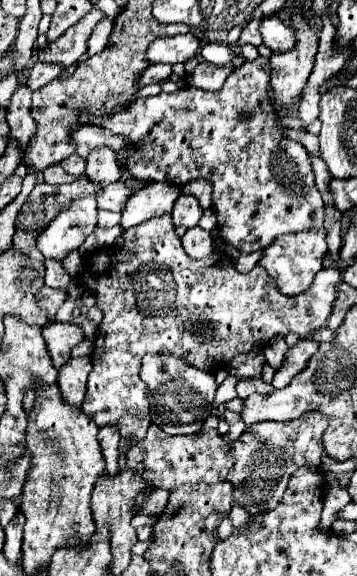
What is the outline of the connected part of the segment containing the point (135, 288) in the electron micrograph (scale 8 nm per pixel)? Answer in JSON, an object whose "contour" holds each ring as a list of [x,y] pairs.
{"contour":[[[163,213],[161,217],[153,217],[141,225],[135,225],[133,229],[125,229],[121,247],[109,247],[109,251],[99,249],[97,253],[89,255],[79,279],[85,289],[95,291],[97,307],[103,311],[103,321],[99,325],[95,351],[91,357],[93,371],[89,373],[89,389],[81,409],[99,427],[111,423],[119,429],[119,451],[123,453],[145,439],[151,425],[147,387],[139,377],[143,355],[175,355],[185,363],[211,373],[213,369],[227,367],[239,353],[265,349],[277,335],[297,333],[301,339],[311,337],[315,331],[325,327],[331,315],[333,299],[337,295],[335,289],[341,283],[341,271],[333,267],[321,269],[305,293],[289,297],[277,289],[273,277],[269,277],[269,273],[259,265],[249,273],[239,273],[223,251],[215,251],[203,259],[189,257],[181,247],[181,239],[175,233],[171,215]]]}

